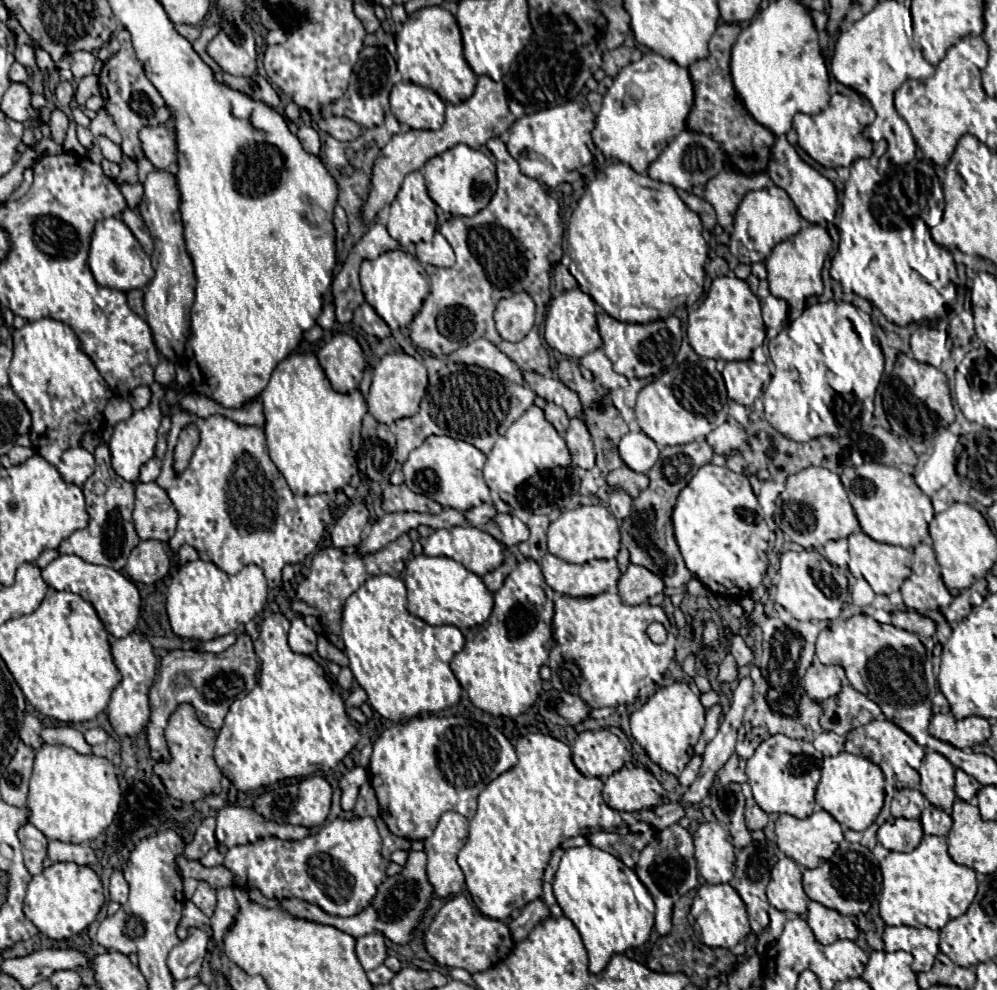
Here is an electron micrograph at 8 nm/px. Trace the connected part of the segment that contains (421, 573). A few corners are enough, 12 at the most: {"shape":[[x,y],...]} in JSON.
{"shape":[[442,556],[406,564],[408,612],[460,630],[488,620],[480,576]]}

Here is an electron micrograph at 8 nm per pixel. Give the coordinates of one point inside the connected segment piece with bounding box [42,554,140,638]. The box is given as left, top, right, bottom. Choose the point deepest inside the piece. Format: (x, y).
(115, 598)

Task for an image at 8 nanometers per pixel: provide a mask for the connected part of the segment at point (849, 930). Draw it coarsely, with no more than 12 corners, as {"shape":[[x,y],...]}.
{"shape":[[808,902],[806,922],[820,944],[856,940],[854,922]]}

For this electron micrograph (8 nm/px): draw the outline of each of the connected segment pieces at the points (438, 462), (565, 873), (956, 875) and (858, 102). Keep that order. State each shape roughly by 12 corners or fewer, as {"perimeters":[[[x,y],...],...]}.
{"perimeters":[[[430,436],[404,462],[404,484],[444,508],[490,502],[486,456]],[[594,848],[564,852],[552,884],[590,972],[642,946],[654,900]],[[924,836],[882,862],[886,926],[942,930],[976,896],[976,872]],[[840,88],[816,116],[796,114],[800,148],[824,168],[873,154],[875,111]]]}

